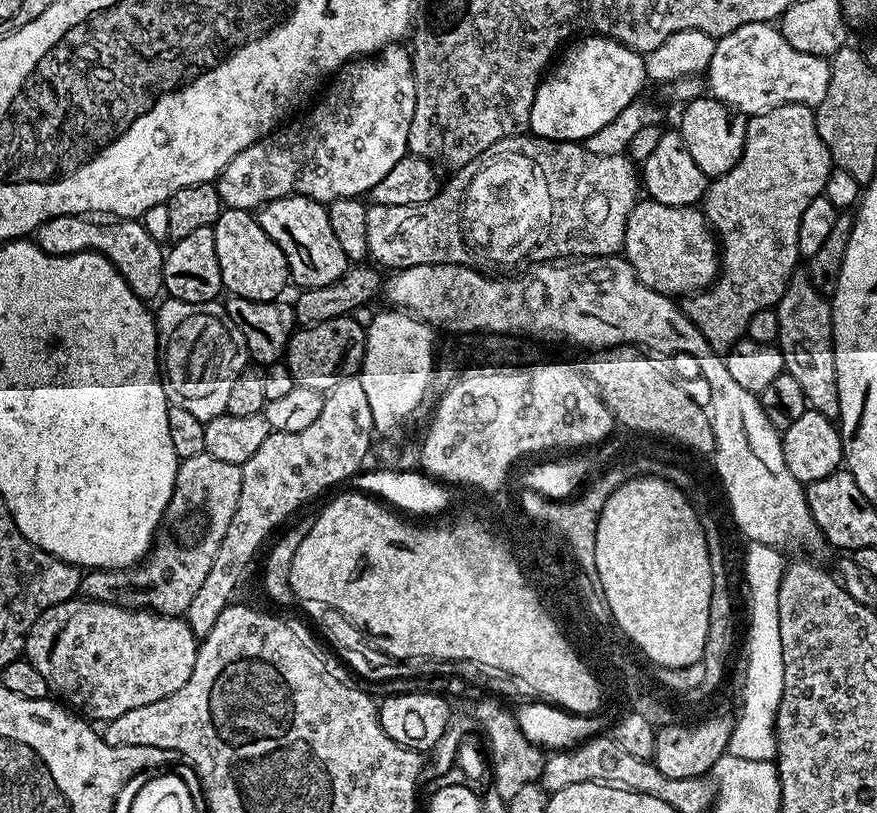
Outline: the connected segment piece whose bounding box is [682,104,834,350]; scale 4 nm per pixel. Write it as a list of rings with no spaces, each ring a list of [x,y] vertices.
[[[783,104],[749,119],[742,158],[738,158],[729,172],[709,183],[702,201],[704,219],[716,233],[722,253],[720,275],[710,288],[695,293],[682,304],[690,322],[702,330],[709,348],[731,348],[747,333],[750,318],[754,318],[758,310],[766,310],[780,303],[782,294],[797,271],[796,260],[801,259],[798,226],[802,223],[802,214],[814,198],[822,195],[826,178],[830,178],[833,167],[830,150],[826,142],[822,142],[822,134],[818,134],[816,113],[809,105]]]

